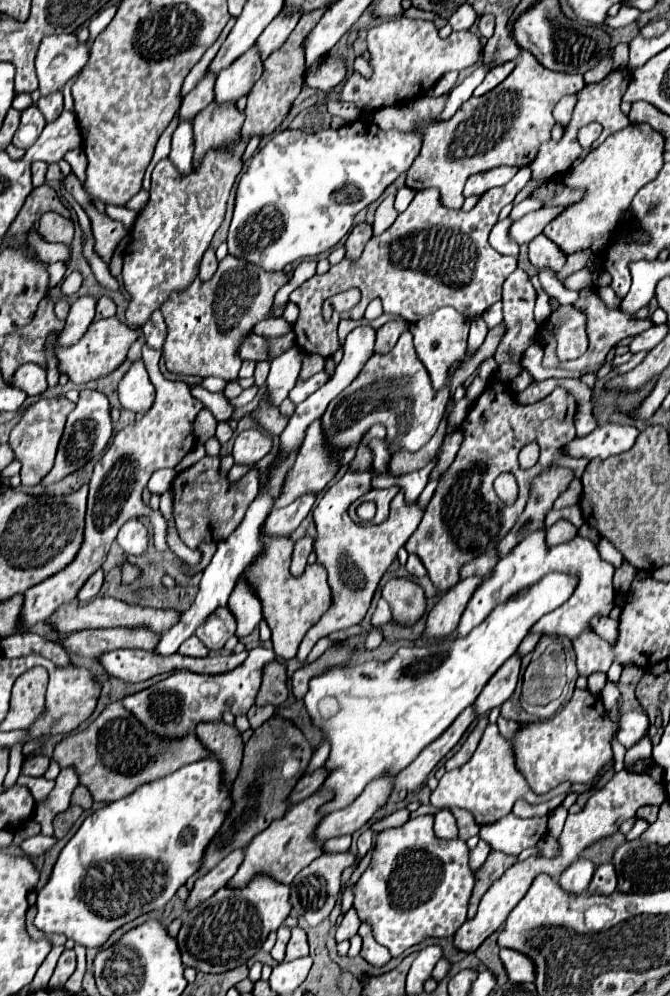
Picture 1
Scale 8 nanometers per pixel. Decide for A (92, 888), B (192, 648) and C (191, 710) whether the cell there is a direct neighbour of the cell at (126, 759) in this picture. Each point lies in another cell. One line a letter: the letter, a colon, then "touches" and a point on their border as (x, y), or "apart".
A: touches (161, 777)
B: apart
C: touches (148, 730)

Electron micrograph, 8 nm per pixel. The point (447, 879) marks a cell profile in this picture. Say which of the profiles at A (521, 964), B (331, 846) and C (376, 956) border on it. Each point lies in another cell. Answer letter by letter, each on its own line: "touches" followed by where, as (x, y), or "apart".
A: apart
B: apart
C: touches (375, 938)

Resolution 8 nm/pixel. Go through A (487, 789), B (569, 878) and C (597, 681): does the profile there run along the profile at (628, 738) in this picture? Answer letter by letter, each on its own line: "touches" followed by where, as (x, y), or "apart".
A: apart
B: apart
C: apart

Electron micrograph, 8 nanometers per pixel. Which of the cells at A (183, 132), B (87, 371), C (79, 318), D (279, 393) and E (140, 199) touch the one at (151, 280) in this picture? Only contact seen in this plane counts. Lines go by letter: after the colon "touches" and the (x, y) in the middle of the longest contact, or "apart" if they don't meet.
A: touches (176, 168)
B: touches (132, 325)
C: apart
D: apart
E: touches (146, 204)

